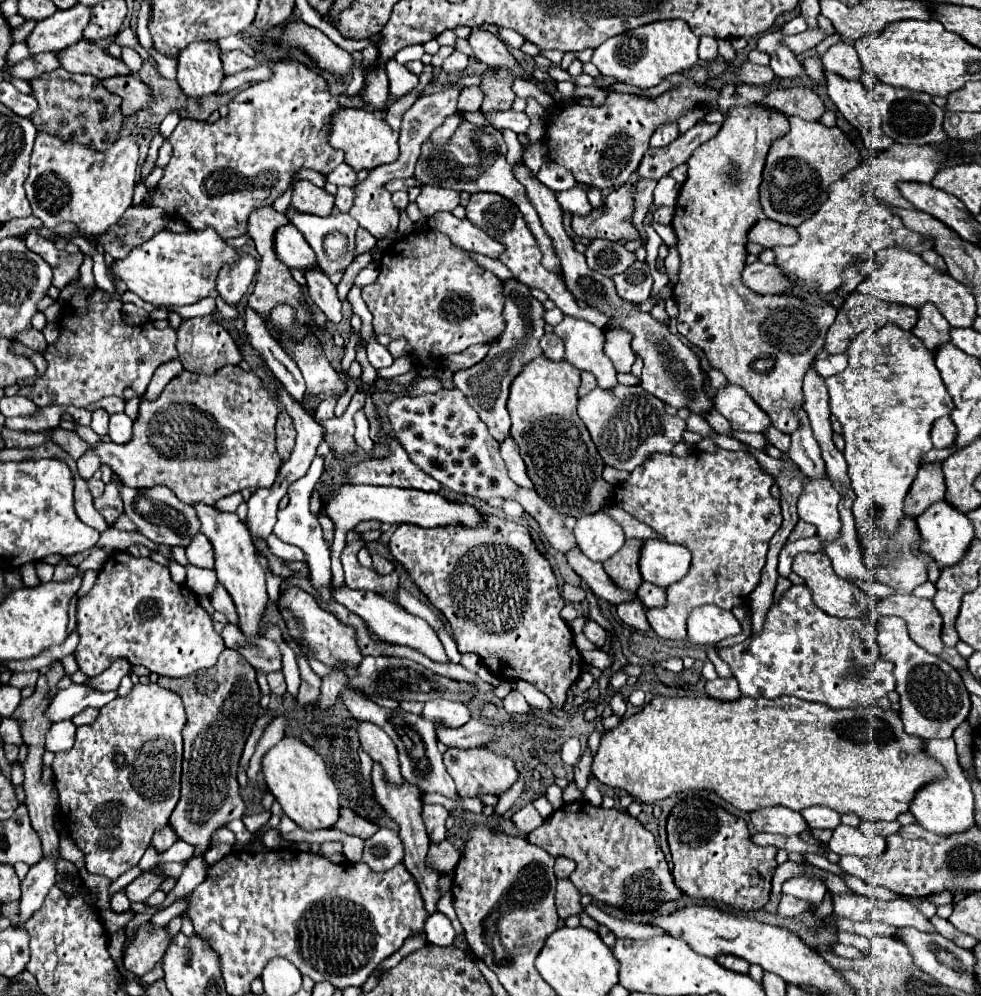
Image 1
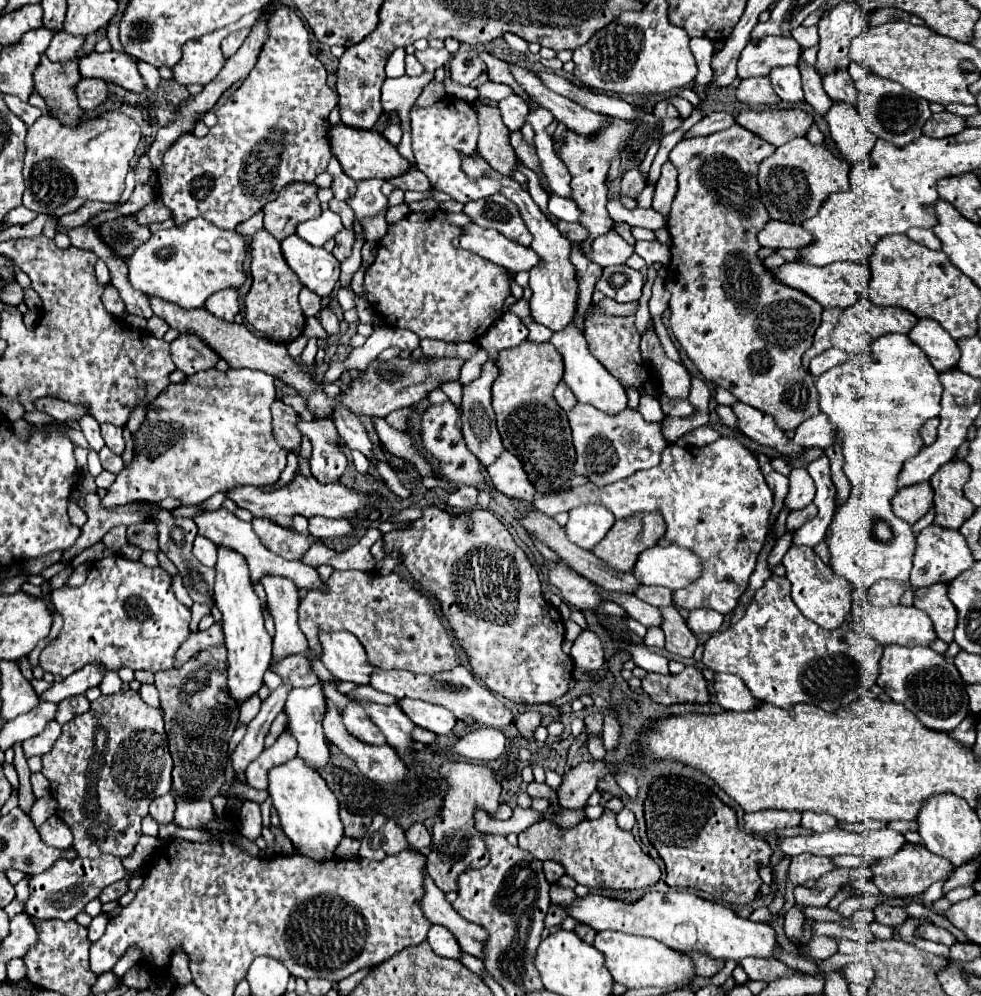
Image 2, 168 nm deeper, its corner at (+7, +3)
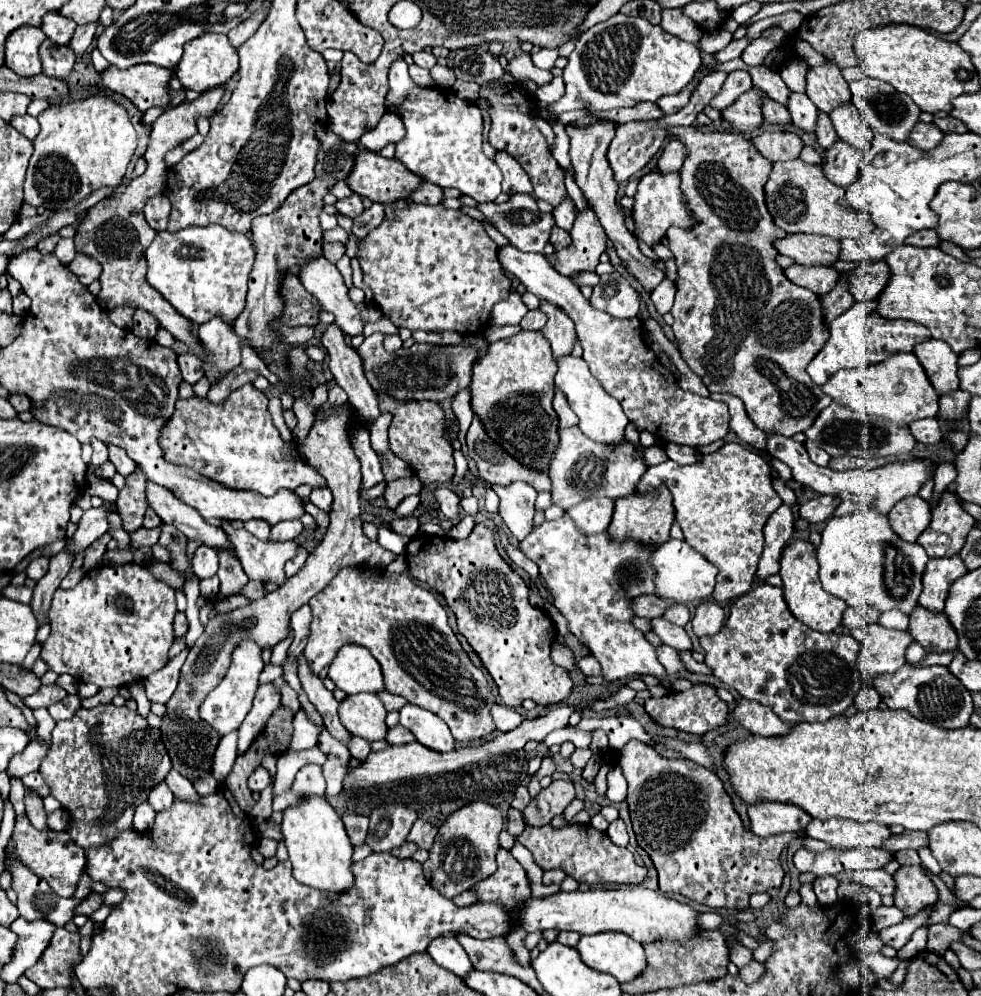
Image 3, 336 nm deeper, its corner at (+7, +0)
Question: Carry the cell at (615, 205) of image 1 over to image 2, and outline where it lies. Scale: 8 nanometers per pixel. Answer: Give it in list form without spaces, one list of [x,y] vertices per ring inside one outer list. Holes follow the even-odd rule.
[[[559,220],[559,222],[557,222],[557,228],[559,228],[559,232],[561,232],[563,236],[567,236],[571,242],[583,242],[583,240],[587,240],[587,236],[589,236],[589,230],[587,230],[585,226],[581,226],[579,222],[569,224],[569,222]]]

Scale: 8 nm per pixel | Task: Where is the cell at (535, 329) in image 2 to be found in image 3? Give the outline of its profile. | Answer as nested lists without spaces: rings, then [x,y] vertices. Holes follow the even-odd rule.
[[[535,309],[535,311],[529,311],[523,319],[521,319],[521,329],[525,331],[539,331],[543,325],[547,323],[547,315],[541,311],[541,309]]]

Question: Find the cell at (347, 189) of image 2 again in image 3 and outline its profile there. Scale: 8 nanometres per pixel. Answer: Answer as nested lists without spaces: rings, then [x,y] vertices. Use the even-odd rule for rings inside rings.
[[[351,195],[351,197],[347,197],[347,199],[341,199],[341,201],[337,201],[335,207],[337,207],[339,213],[343,213],[343,215],[347,215],[347,217],[351,217],[351,219],[359,217],[359,215],[363,213],[363,209],[365,209],[359,195]]]

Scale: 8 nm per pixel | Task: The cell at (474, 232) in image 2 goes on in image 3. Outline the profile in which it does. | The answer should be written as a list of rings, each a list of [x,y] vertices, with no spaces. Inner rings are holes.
[[[507,245],[499,249],[499,261],[503,269],[515,275],[529,293],[559,307],[567,317],[573,319],[577,341],[583,347],[583,359],[589,365],[589,371],[603,385],[603,389],[621,403],[623,413],[637,431],[649,431],[661,443],[677,443],[689,447],[709,445],[729,433],[727,405],[723,401],[713,401],[683,391],[677,385],[673,371],[659,363],[659,357],[647,345],[643,337],[643,323],[637,317],[615,319],[605,311],[593,309],[589,299],[583,297],[583,293],[571,279],[565,279],[557,271],[553,271],[543,253],[523,253]]]

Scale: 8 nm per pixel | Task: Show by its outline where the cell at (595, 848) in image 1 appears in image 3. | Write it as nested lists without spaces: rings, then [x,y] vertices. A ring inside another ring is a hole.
[[[551,825],[527,827],[523,833],[517,835],[517,841],[533,853],[535,863],[543,871],[563,869],[567,875],[571,875],[579,883],[631,885],[631,883],[641,883],[647,873],[645,867],[637,867],[629,849],[613,845],[605,833],[593,829],[591,825],[567,825],[561,829],[555,829]]]

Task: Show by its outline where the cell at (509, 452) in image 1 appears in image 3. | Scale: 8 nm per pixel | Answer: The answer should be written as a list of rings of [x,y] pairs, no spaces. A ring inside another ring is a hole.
[[[511,483],[509,487],[493,485],[499,495],[499,515],[509,531],[523,541],[533,529],[533,511],[537,493],[527,483]]]

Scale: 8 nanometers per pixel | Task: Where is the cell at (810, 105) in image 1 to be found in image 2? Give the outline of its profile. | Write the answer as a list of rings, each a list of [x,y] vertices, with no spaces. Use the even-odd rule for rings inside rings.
[[[799,108],[789,110],[739,110],[737,124],[757,132],[763,140],[781,146],[789,142],[797,134],[807,134],[809,126],[813,124],[813,116]]]

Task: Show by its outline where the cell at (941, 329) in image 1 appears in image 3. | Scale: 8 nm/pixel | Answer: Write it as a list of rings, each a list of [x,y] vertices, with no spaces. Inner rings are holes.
[[[931,339],[929,343],[921,343],[921,347],[917,347],[913,353],[925,369],[937,395],[949,395],[959,389],[957,353],[953,353],[951,347],[939,339]]]

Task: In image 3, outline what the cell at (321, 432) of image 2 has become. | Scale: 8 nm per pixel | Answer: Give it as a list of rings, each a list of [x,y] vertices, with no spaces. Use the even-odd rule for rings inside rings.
[[[323,487],[323,489],[315,489],[315,491],[311,493],[309,501],[311,501],[313,505],[317,505],[321,511],[327,511],[327,513],[331,513],[333,495],[331,495],[331,491],[329,491],[327,487]]]

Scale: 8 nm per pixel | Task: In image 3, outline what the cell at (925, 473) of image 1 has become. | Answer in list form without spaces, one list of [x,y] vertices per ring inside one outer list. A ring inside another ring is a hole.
[[[919,495],[901,499],[901,503],[897,503],[897,507],[893,507],[893,511],[889,513],[893,533],[909,543],[917,541],[917,537],[927,529],[929,521],[931,521],[929,503]]]

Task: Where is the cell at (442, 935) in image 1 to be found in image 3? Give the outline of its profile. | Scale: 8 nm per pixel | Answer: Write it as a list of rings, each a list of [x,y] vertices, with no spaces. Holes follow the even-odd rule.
[[[437,937],[433,943],[427,947],[427,953],[433,957],[433,961],[447,971],[455,973],[457,977],[465,975],[469,971],[469,957],[465,955],[465,949],[459,945],[455,937]]]

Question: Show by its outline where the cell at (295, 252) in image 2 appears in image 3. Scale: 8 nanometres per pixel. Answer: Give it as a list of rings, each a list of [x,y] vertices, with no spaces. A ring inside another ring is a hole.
[[[321,255],[301,269],[299,279],[305,289],[317,297],[321,307],[335,315],[335,323],[341,327],[343,333],[351,337],[363,335],[365,321],[355,303],[349,299],[343,277],[335,265],[331,265]]]

